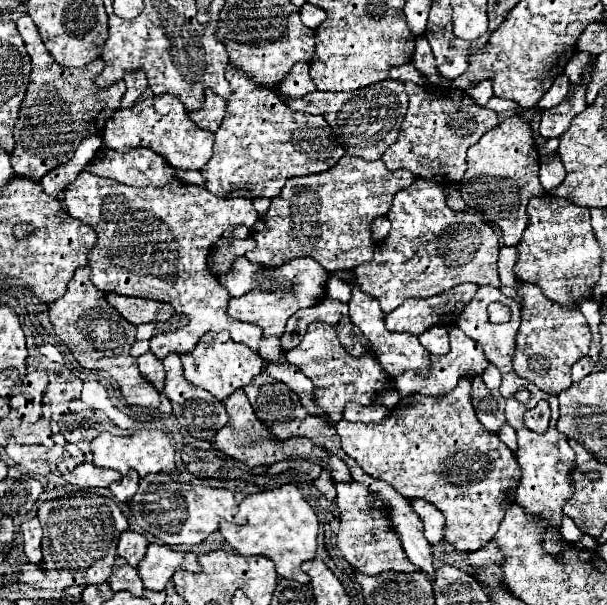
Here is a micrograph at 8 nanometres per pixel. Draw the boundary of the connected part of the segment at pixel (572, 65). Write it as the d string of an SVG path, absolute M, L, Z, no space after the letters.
M577 53L577 55L571 57L569 65L565 67L565 75L571 79L571 85L573 85L573 87L581 83L581 73L583 73L585 65L589 63L589 57L591 57L589 53Z

